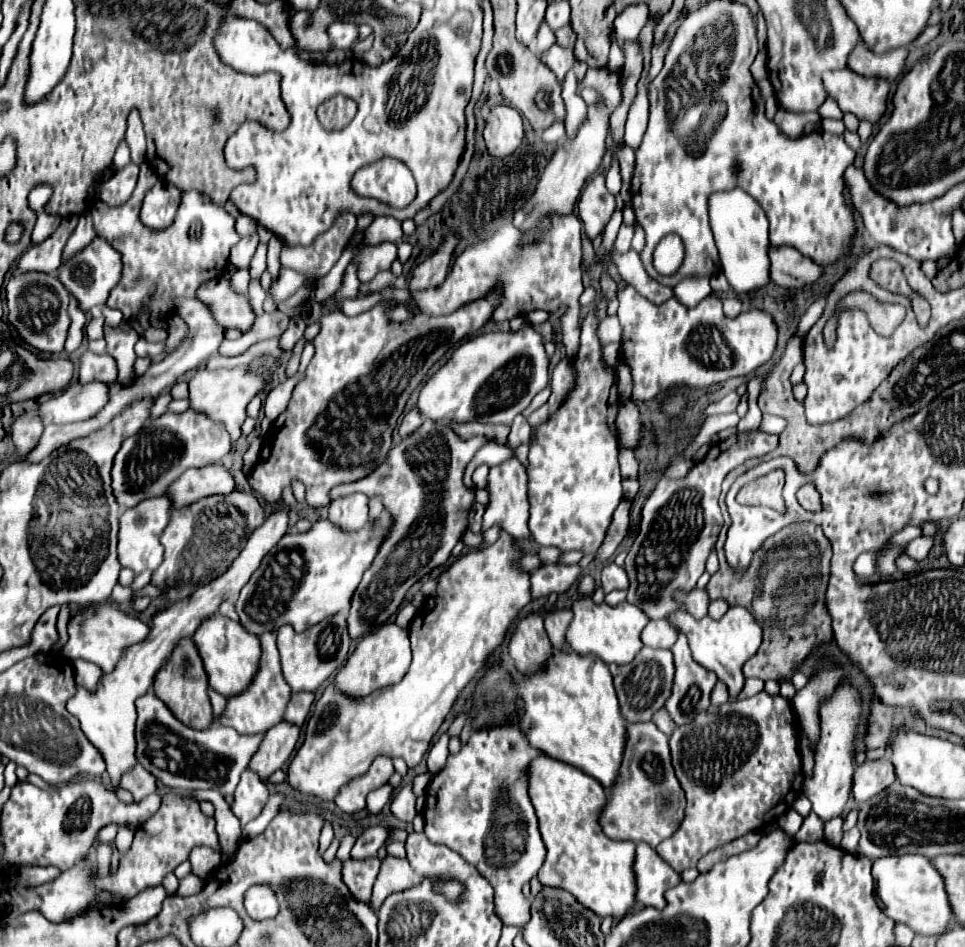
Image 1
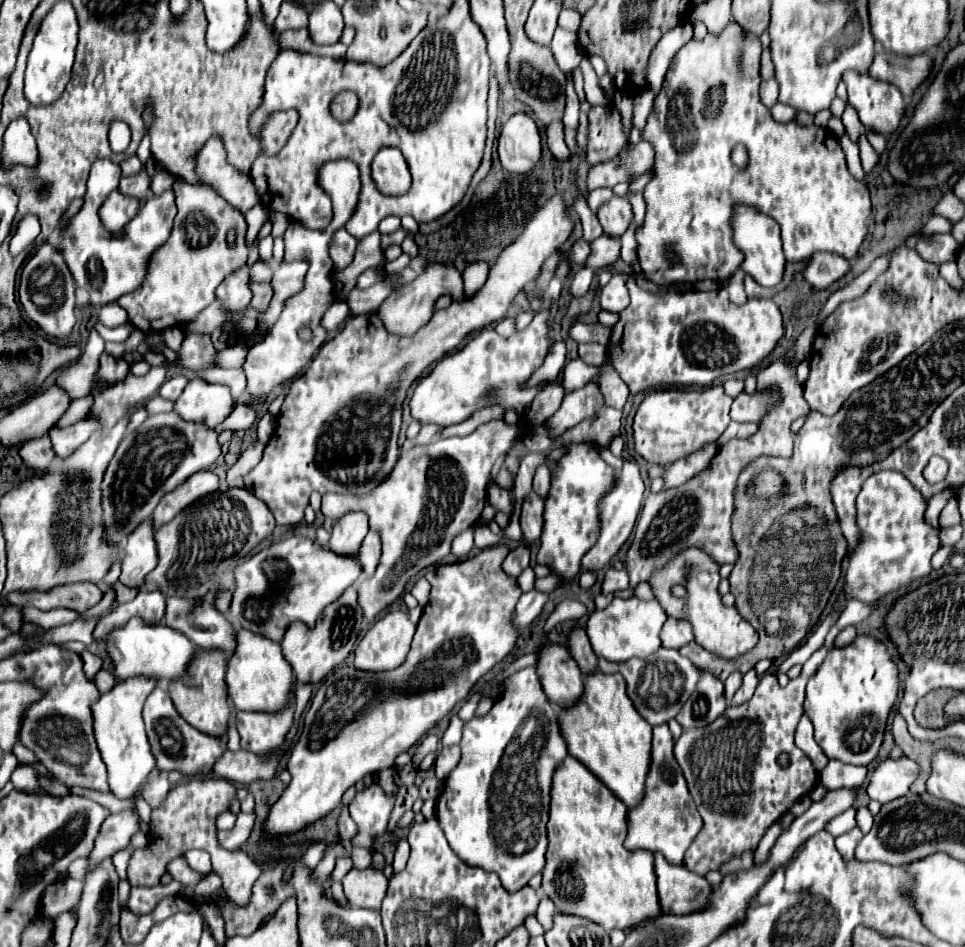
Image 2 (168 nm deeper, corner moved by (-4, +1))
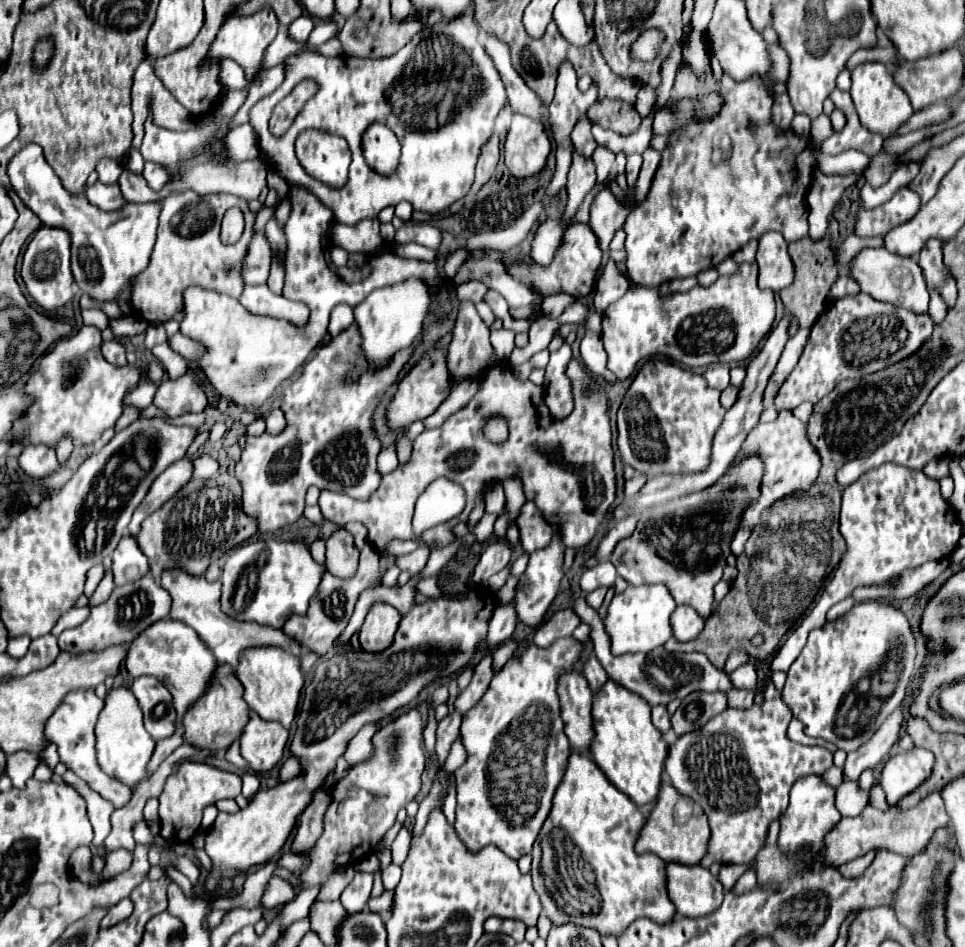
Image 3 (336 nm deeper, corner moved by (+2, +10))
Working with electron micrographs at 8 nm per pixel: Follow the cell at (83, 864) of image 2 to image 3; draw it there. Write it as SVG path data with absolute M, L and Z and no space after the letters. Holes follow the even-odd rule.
M65 772L65 774L63 774L63 780L65 780L69 786L73 786L73 788L85 798L85 802L87 802L87 816L89 816L89 820L91 820L91 824L93 824L93 832L95 832L91 846L93 846L93 848L99 848L99 846L103 844L103 840L107 838L107 834L111 832L111 822L109 822L109 818L111 818L111 812L115 810L113 804L105 802L95 790L91 790L91 788L89 788L81 778L77 778L73 772Z

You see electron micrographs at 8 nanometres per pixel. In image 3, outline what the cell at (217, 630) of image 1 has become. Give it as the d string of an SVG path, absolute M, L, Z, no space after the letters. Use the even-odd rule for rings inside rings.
M253 648L241 656L235 676L239 678L243 686L243 698L253 712L257 712L263 720L277 720L285 728L291 726L297 712L299 692L303 688L303 674L299 670L297 656L281 648Z

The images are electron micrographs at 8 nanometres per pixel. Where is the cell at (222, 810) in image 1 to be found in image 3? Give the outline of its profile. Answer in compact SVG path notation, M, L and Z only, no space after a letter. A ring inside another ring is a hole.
M210 805L204 809L203 818L201 821L201 829L198 829L200 832L206 831L210 828L215 821L219 811L214 805Z

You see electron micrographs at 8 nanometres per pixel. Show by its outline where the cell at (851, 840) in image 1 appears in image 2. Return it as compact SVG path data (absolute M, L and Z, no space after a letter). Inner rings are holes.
M859 807L859 811L857 811L857 823L859 823L859 829L861 829L863 833L867 833L867 831L871 829L871 825L873 825L873 815L871 815L871 811L869 811L867 807Z

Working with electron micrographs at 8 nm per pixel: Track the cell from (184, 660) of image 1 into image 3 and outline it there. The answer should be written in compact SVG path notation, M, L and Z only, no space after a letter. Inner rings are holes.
M217 664L217 672L213 672L213 680L209 680L209 688L205 694L189 706L189 712L183 716L185 740L201 750L209 750L213 754L225 752L229 744L239 738L241 728L249 720L249 706L243 700L243 688L235 678L233 668L227 664Z

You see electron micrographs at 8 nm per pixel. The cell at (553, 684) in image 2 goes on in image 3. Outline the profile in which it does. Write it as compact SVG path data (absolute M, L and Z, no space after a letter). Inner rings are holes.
M563 672L559 676L557 694L561 700L561 718L571 746L587 752L593 738L591 698L593 692L579 672Z

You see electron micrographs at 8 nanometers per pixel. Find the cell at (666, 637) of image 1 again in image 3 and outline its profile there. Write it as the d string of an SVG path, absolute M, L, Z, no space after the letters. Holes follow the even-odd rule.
M677 606L671 616L671 628L679 642L689 642L701 632L703 618L689 606Z

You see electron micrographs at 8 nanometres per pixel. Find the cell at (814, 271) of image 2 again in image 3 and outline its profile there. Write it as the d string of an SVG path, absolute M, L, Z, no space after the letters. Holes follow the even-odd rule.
M863 248L849 264L847 264L847 274L857 280L861 286L861 292L873 296L875 300L891 302L895 306L913 310L913 312L927 312L929 308L929 290L927 282L923 276L921 266L917 264L915 258L903 258L887 248Z

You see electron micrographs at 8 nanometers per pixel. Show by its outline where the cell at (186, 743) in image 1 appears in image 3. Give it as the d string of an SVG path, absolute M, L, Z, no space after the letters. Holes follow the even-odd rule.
M139 676L131 686L139 708L143 712L145 730L153 740L165 740L177 730L177 712L169 690L153 676Z

